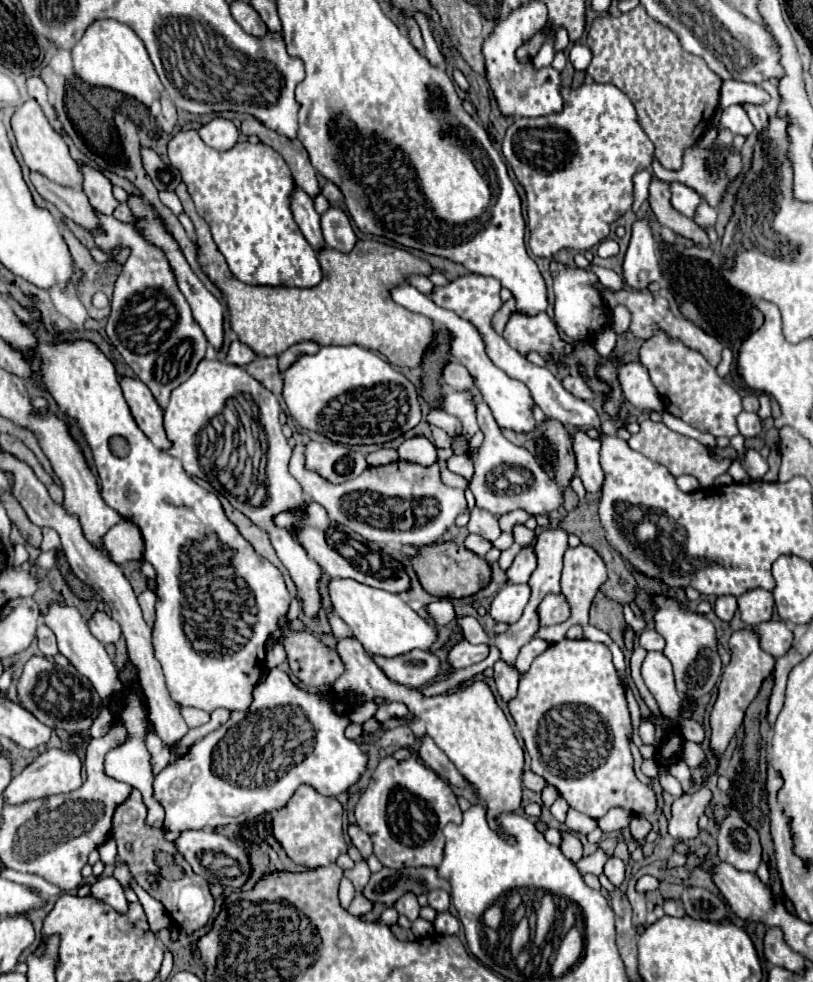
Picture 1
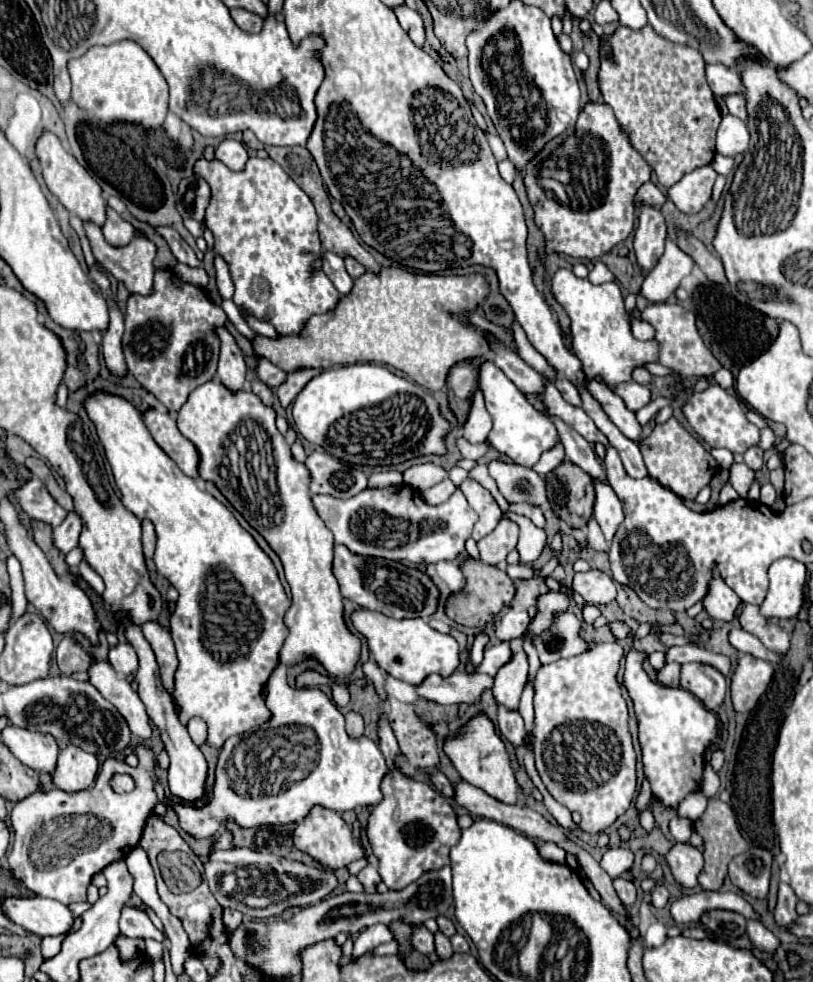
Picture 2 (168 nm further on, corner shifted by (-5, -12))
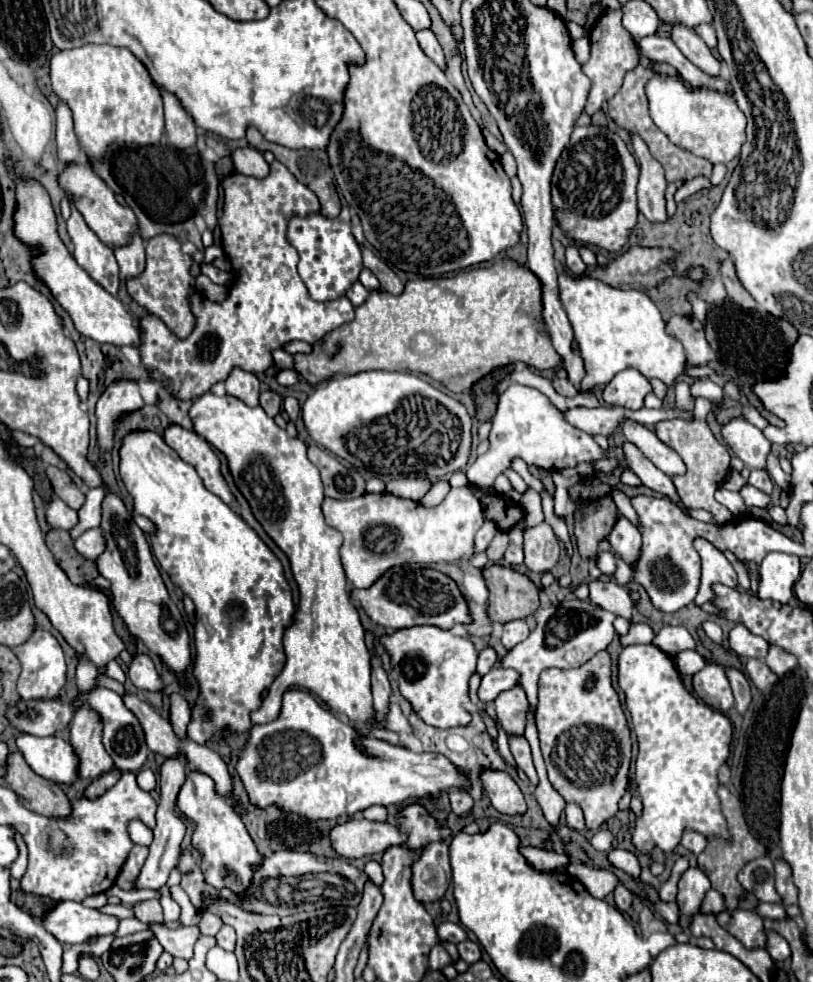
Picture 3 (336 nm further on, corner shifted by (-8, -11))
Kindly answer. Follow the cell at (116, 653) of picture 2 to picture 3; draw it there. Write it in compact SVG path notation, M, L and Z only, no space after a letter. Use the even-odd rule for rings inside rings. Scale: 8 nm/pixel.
M136 655L128 669L128 679L142 691L162 691L166 683L162 681L154 661L148 655Z

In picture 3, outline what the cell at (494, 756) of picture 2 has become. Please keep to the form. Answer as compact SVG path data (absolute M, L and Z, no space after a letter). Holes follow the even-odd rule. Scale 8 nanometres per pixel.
M482 771L482 785L498 813L524 815L526 801L516 781L506 771Z

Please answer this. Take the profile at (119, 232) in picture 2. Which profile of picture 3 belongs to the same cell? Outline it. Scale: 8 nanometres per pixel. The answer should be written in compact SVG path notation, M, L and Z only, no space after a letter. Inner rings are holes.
M134 235L132 243L126 247L118 247L114 251L118 265L120 265L120 279L128 281L138 277L144 271L144 243L138 235Z

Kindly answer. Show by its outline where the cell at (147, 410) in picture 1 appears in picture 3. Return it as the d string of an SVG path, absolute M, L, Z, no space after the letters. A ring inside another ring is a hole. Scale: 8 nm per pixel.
M170 425L164 433L164 441L178 453L182 461L190 463L198 471L206 489L216 493L226 505L234 503L234 495L220 473L220 459L200 435L178 425Z

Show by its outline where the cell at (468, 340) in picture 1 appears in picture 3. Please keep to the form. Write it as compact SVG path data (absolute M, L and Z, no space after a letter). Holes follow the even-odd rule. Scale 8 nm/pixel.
M512 383L500 395L498 411L492 419L490 451L486 455L480 455L466 469L468 481L480 487L492 487L494 479L510 467L514 457L522 457L528 465L536 465L548 471L562 471L566 467L576 467L578 463L590 463L594 467L594 473L600 473L604 477L612 477L614 469L620 467L620 459L614 447L600 449L588 433L572 427L566 421L564 413L544 393L520 383Z

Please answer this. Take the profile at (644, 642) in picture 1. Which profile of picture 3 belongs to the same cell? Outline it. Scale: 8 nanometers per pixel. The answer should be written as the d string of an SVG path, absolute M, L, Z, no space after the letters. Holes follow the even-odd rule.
M726 669L726 675L730 679L732 691L734 691L734 699L736 699L736 709L740 715L746 713L748 705L752 703L752 689L748 679L738 671L738 669Z

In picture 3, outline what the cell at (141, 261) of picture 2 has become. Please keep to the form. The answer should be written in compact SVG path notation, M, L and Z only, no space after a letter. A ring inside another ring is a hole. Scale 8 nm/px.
M158 235L154 239L148 241L146 245L146 269L140 277L126 281L128 293L132 295L132 299L142 305L148 313L160 317L166 327L178 337L178 339L186 339L194 327L196 327L196 319L190 311L190 299L196 293L196 281L190 273L194 259L192 255L182 253L180 241L172 235Z

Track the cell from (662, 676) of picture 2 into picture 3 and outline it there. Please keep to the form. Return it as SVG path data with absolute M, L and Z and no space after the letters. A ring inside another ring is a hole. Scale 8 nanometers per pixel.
M682 651L674 657L674 661L676 661L676 667L680 669L682 675L694 675L696 671L704 669L704 665L706 665L698 651Z

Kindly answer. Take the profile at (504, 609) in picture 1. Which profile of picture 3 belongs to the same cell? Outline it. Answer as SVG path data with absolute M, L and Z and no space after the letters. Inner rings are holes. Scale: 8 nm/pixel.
M510 621L504 625L504 633L502 633L502 645L506 649L516 647L516 643L522 643L526 637L530 635L528 623L526 621Z

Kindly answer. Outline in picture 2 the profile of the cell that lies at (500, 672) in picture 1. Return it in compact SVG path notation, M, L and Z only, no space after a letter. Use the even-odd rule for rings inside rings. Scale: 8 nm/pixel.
M499 706L499 732L513 742L515 746L523 744L525 738L525 724L521 720L519 712L509 712L509 708Z

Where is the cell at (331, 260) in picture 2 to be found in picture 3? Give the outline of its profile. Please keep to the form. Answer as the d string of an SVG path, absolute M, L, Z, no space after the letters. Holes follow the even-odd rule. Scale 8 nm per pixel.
M354 283L350 289L348 289L348 293L346 293L346 297L356 305L356 307L360 307L364 301L366 301L366 297L368 297L368 291L364 289L364 285L362 283Z

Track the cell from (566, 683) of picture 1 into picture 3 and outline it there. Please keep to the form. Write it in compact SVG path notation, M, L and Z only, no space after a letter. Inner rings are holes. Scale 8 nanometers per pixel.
M600 651L590 661L586 661L576 669L544 669L540 675L538 697L540 699L536 711L536 725L540 735L540 749L548 769L548 779L566 801L574 801L582 807L586 827L598 831L608 817L614 817L618 813L618 801L622 799L624 789L628 785L628 767L630 767L630 729L618 693L612 687L610 655L606 651ZM590 673L594 673L598 681L592 691L586 691L582 685Z

